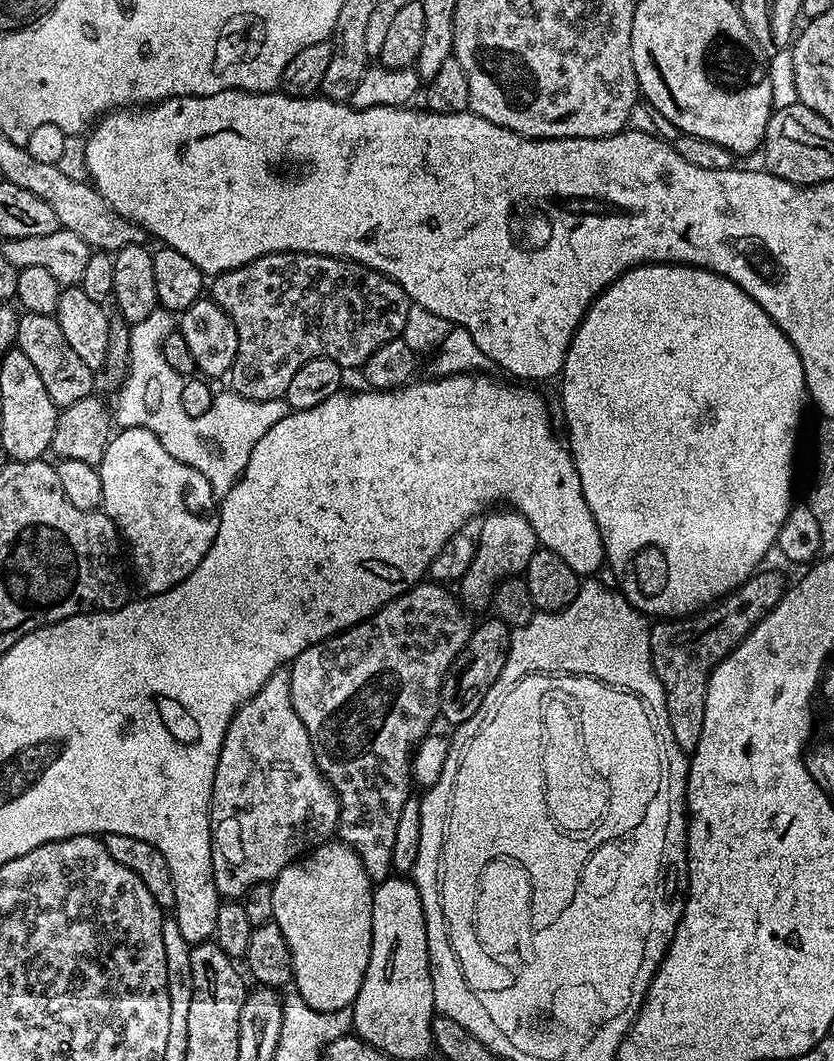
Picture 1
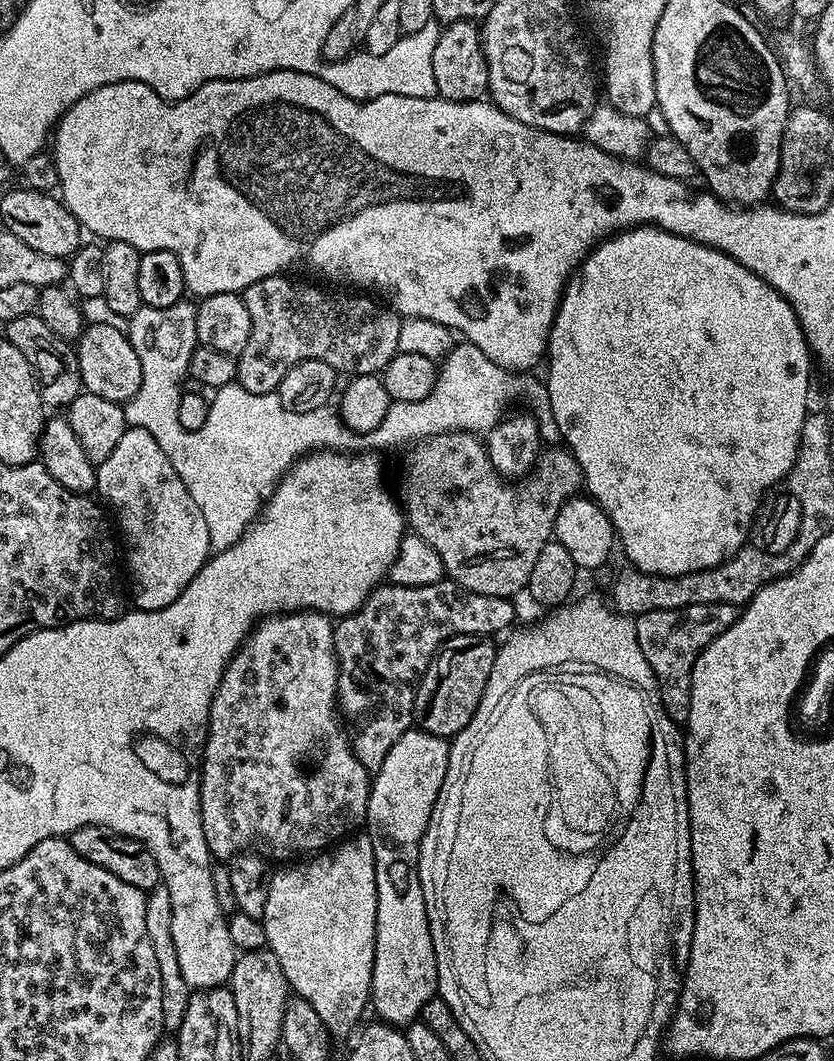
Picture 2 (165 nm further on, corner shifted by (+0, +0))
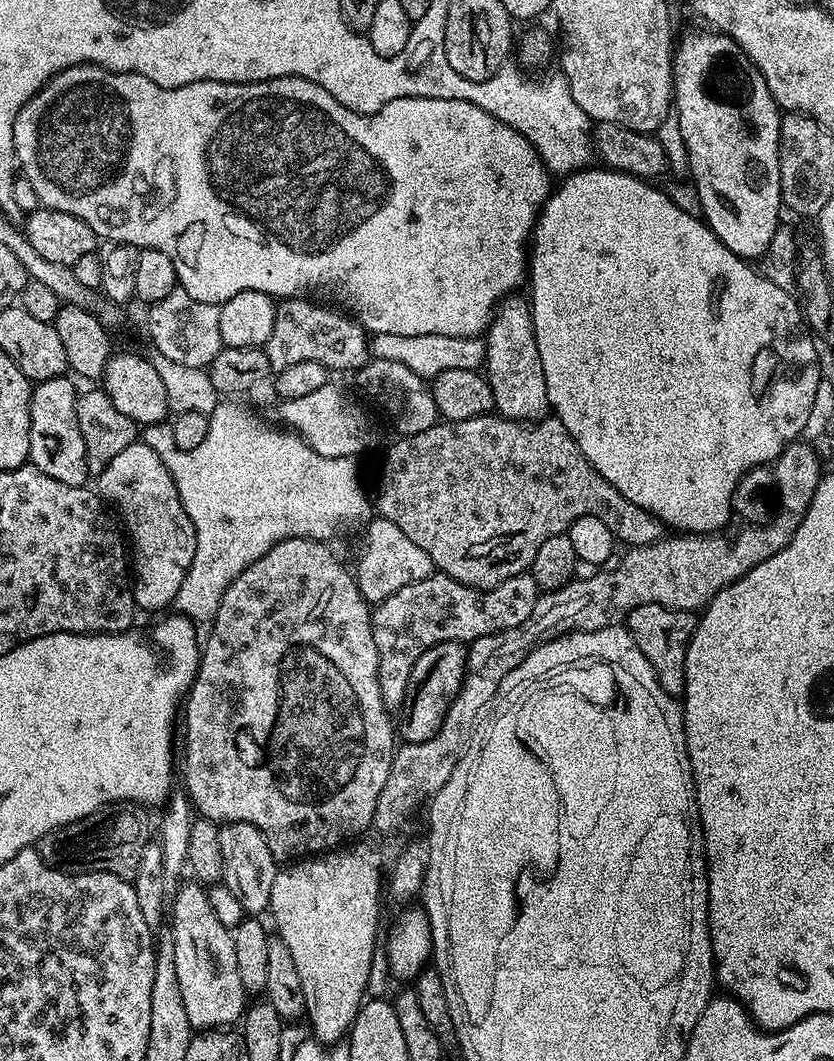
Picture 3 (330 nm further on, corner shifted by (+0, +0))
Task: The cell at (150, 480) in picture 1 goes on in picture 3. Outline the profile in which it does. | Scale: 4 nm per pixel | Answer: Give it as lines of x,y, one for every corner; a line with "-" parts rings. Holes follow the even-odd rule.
133,446
122,450
122,454
114,457
114,462
106,466
102,475
95,477
95,487
99,495
113,509
120,511
123,531
130,541
130,556
134,561
134,587
132,593
136,599
137,609
156,612
173,603
178,594
178,586
186,578
186,570
190,570
190,562
194,562
196,549
196,531
190,522
190,514
184,512
182,498
177,496
174,482
170,479
166,466
160,463
152,451
143,446

